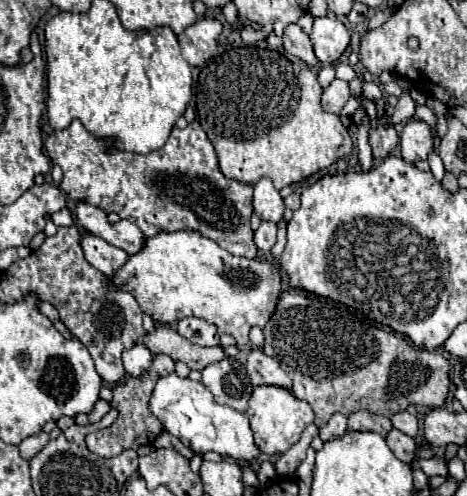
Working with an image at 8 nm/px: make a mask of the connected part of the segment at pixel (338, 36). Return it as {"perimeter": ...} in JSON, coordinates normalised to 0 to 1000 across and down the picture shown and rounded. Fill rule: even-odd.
{"perimeter":[[[694,32],[672,40],[672,56],[664,65],[664,81],[672,89],[677,117],[702,133],[732,113],[749,85],[749,65],[737,44],[719,32]]]}

